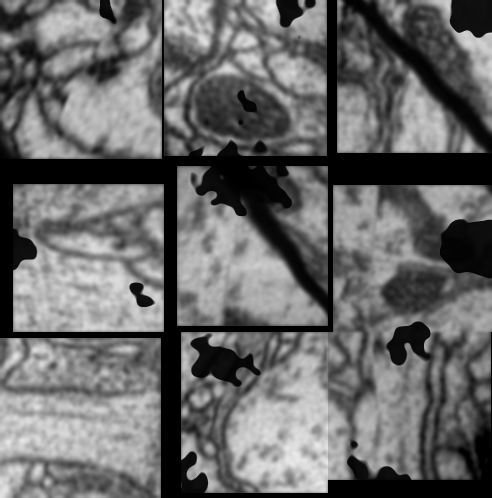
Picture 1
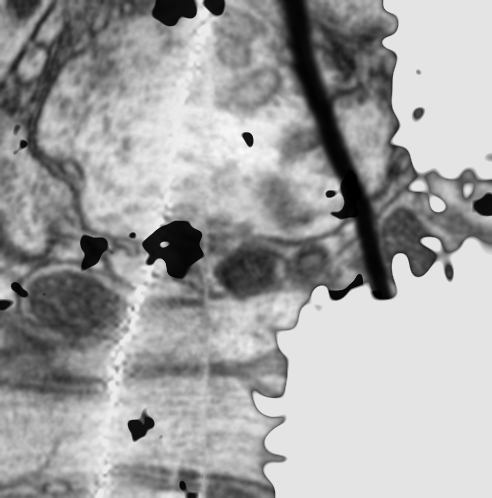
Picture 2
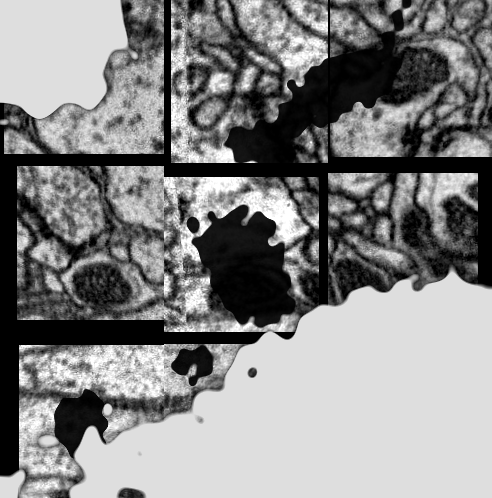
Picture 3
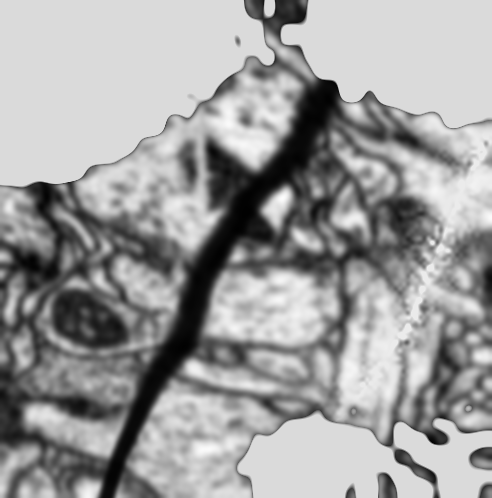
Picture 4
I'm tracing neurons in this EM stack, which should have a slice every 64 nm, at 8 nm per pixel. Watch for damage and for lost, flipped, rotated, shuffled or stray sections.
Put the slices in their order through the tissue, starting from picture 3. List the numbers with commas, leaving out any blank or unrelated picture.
3, 2, 1, 4

